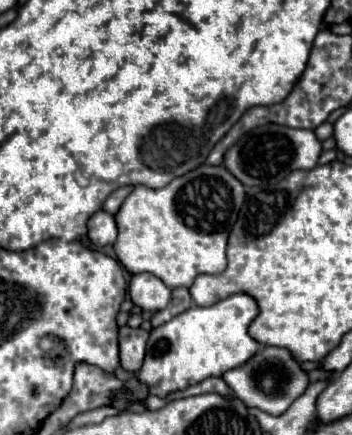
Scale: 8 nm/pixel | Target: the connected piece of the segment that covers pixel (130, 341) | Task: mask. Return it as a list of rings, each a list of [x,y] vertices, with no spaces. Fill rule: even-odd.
[[[122,326],[118,332],[120,340],[120,364],[124,370],[138,372],[144,360],[146,352],[146,340],[148,340],[148,330],[142,328],[130,328]]]

